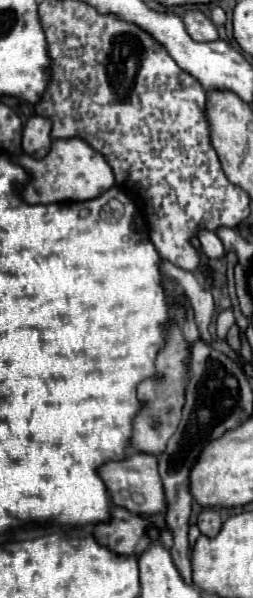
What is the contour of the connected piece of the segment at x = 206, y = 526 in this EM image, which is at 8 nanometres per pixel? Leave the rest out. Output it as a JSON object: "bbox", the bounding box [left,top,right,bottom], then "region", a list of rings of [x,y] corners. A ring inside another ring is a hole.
{"bbox":[198,510,222,538],"region":[[[202,510],[202,514],[198,516],[198,528],[208,538],[214,538],[220,532],[220,526],[222,526],[222,520],[216,510]]]}

